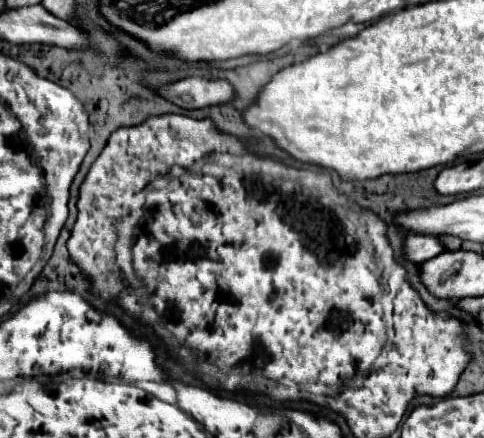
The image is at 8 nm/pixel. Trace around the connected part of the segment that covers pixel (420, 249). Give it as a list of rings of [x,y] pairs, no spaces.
[[[408,236],[402,244],[402,256],[412,264],[422,264],[442,252],[444,248],[434,236]]]

